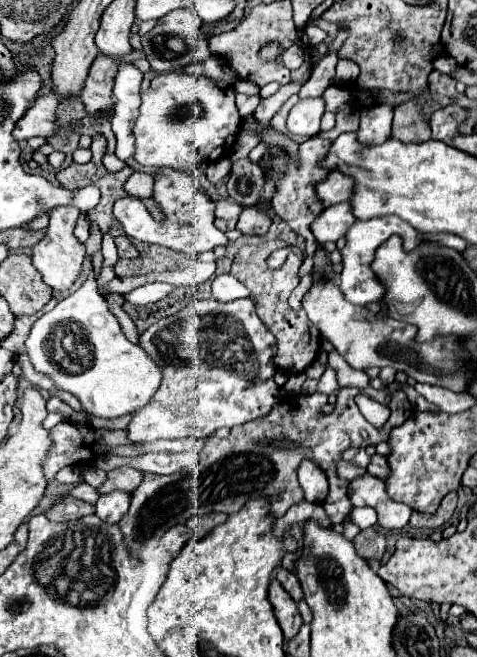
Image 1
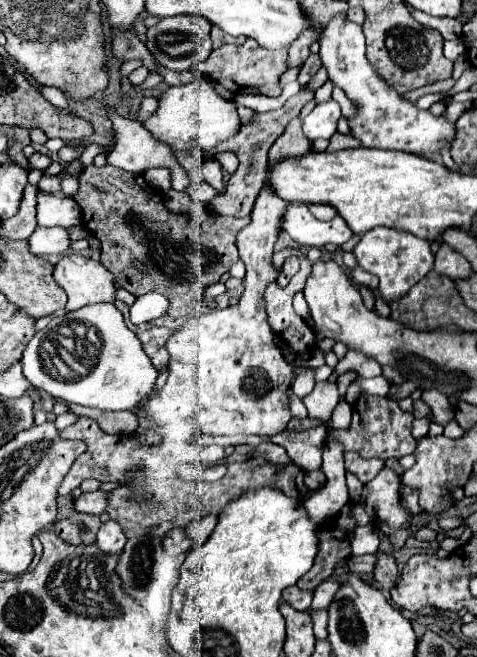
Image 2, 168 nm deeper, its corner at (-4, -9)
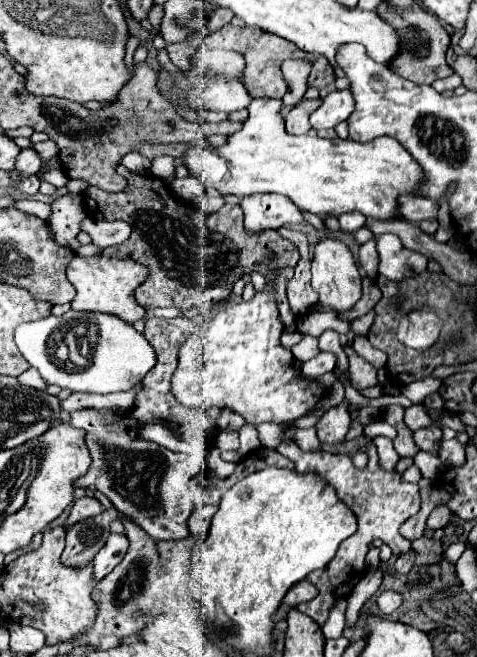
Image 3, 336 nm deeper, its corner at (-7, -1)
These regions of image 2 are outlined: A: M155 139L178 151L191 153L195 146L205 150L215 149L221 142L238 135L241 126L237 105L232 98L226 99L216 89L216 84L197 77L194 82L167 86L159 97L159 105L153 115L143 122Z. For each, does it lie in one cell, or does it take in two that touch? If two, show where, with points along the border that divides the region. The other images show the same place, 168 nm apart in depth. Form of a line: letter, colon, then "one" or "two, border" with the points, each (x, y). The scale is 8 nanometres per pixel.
A: one

